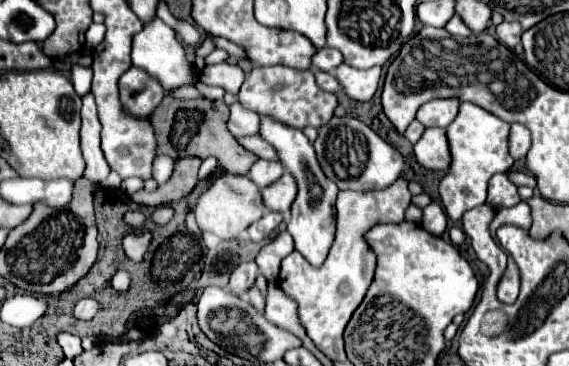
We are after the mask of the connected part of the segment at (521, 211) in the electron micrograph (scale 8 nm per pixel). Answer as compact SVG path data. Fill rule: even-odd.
M519 202L517 206L513 208L501 208L497 210L497 216L491 220L489 224L489 232L493 239L498 242L496 231L501 224L517 224L521 228L529 228L531 226L531 212L529 212L529 206L525 202Z

